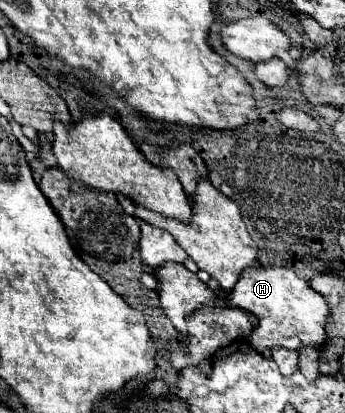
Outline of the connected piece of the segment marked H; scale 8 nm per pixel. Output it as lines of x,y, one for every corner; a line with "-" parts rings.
263,266
245,268
233,290
225,294
225,300
229,306
243,308
259,318
255,338
249,338
251,346
259,354
273,346
299,350
301,344
321,346
323,340
327,340
325,332
325,324
329,318
327,302
289,268
263,268

